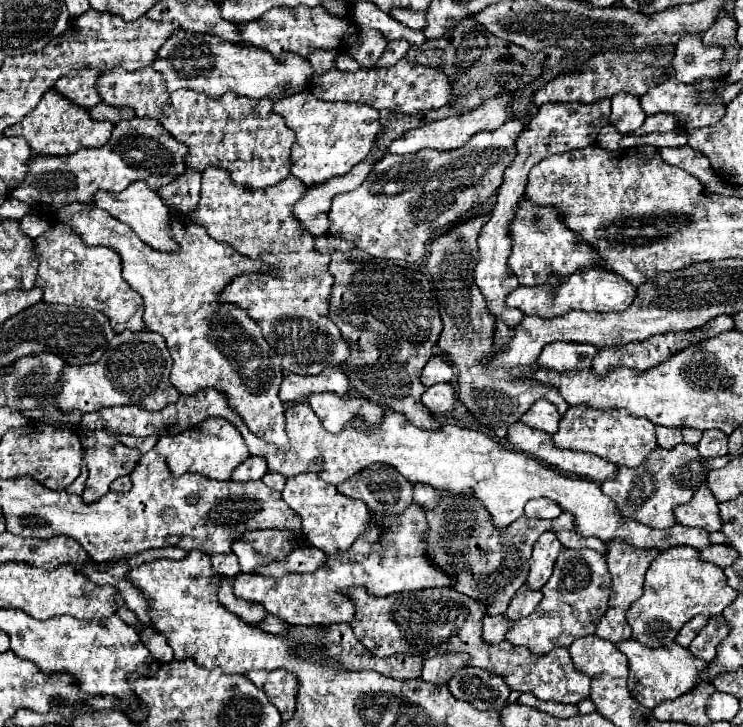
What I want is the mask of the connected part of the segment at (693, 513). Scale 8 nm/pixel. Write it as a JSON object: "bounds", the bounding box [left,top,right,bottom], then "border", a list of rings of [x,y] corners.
{"bounds":[674,486,722,532],"border":[[[700,486],[700,490],[692,496],[690,502],[676,506],[674,514],[678,524],[690,526],[690,528],[702,528],[706,532],[714,532],[722,528],[722,522],[718,516],[718,502],[710,494],[708,486]]]}

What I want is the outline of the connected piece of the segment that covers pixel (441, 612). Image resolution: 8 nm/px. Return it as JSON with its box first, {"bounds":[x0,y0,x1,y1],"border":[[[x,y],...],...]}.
{"bounds":[344,588,590,704],"border":[[[348,588],[344,592],[356,606],[356,616],[350,622],[354,636],[374,654],[414,654],[420,658],[432,658],[436,654],[466,652],[470,656],[468,666],[484,668],[500,676],[512,690],[532,692],[540,700],[554,700],[562,704],[578,704],[590,694],[590,678],[576,670],[570,652],[566,648],[552,650],[550,654],[534,656],[524,646],[510,642],[488,644],[482,640],[482,618],[486,616],[486,604],[472,600],[454,588],[428,588],[406,594],[392,594],[376,598],[364,588]]]}

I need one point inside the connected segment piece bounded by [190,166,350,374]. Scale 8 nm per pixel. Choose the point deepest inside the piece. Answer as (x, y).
(290, 303)

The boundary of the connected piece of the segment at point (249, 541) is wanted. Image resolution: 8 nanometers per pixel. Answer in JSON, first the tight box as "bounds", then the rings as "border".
{"bounds":[234,530,296,572],"border":[[[250,530],[242,534],[242,540],[234,542],[234,554],[240,560],[240,568],[250,572],[262,564],[284,560],[296,546],[296,534],[288,530]]]}

